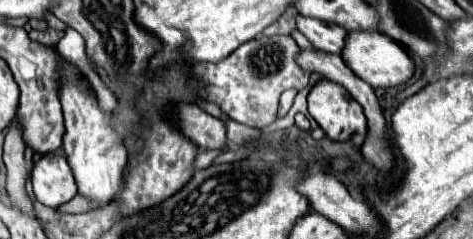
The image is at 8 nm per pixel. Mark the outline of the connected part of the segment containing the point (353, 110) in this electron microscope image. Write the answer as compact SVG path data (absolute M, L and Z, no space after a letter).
M329 79L319 81L309 93L309 113L331 141L347 141L355 133L367 133L363 107L345 87Z

